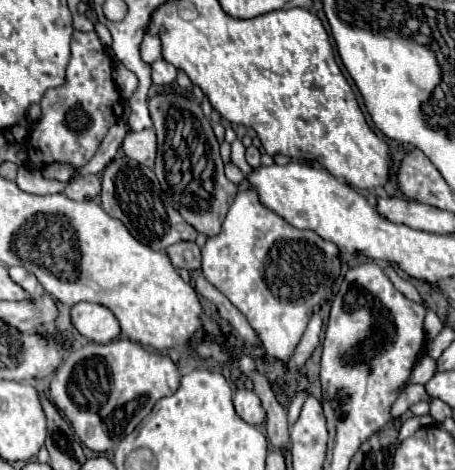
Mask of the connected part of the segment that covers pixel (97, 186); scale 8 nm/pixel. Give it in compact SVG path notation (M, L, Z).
M89 174L85 178L79 176L79 178L75 178L67 186L65 194L69 198L73 198L73 200L89 200L89 198L95 198L95 196L101 194L101 180L97 180L97 176L93 176L93 174Z

